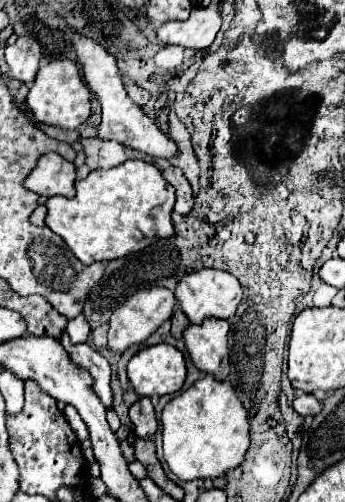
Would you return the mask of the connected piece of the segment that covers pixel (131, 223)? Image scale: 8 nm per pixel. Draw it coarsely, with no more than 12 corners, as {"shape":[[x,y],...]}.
{"shape":[[147,161],[49,197],[47,227],[83,263],[175,233],[175,189]]}

